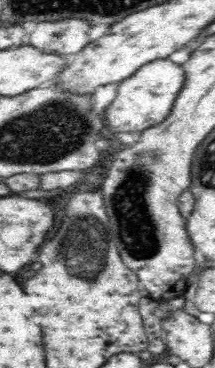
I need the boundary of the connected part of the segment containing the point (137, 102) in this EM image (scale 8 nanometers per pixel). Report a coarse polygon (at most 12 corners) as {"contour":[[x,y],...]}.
{"contour":[[141,65],[104,110],[109,138],[171,114],[185,67]]}

